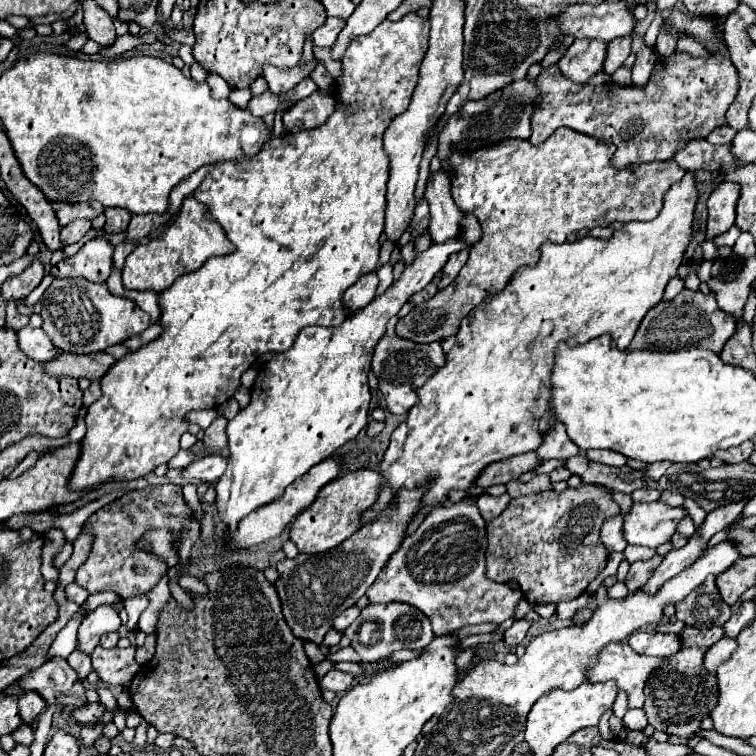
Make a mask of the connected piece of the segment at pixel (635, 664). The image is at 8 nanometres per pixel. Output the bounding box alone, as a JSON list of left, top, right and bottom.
[587,642,665,708]

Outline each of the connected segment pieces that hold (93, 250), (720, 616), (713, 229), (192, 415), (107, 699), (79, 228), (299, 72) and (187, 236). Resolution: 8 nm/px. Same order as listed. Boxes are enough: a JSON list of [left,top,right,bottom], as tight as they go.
[[49,238,113,282],[675,576,731,628],[707,182,741,236],[185,409,218,430],[95,682,117,710],[61,220,91,246],[263,59,316,95],[123,196,233,292]]

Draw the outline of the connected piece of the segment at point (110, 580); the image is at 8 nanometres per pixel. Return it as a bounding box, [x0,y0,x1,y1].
[75,484,193,600]

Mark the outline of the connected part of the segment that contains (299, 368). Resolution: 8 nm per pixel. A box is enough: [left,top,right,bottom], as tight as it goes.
[215,214,479,532]

